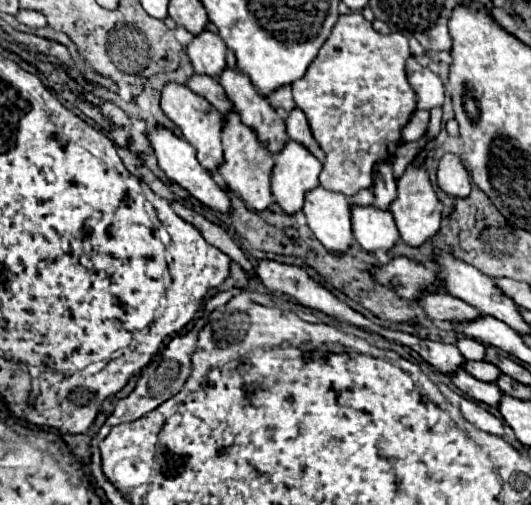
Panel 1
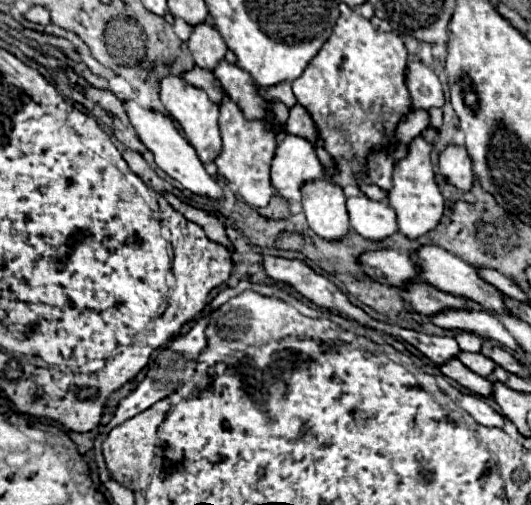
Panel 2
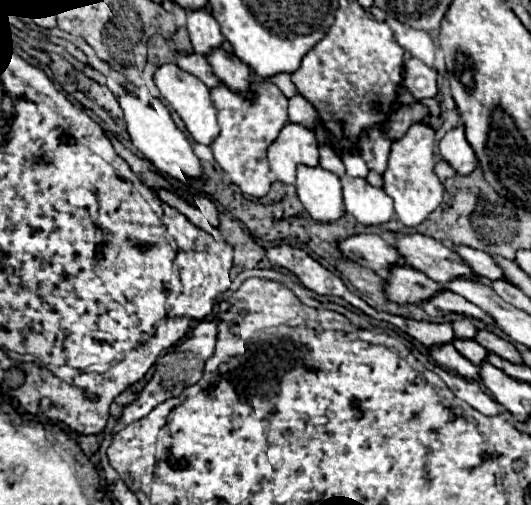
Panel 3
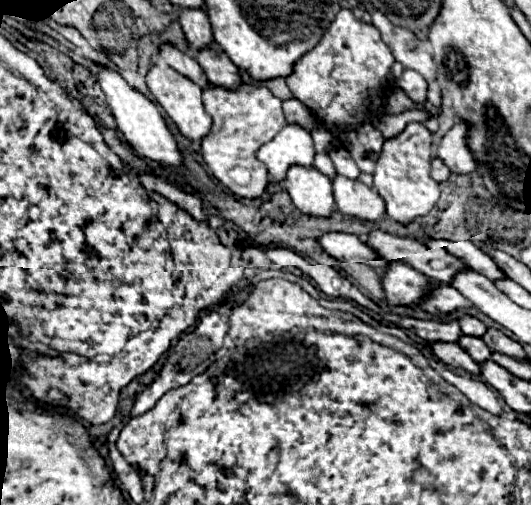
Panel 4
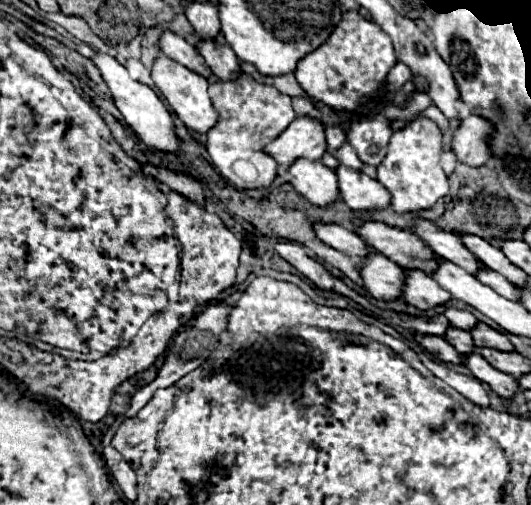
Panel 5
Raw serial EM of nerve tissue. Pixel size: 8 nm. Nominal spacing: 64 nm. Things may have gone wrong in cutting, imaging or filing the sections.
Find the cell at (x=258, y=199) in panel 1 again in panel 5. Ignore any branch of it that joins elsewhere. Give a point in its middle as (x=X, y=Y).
(x=252, y=115)

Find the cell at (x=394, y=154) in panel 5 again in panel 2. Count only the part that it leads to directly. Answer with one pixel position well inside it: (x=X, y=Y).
(x=419, y=205)

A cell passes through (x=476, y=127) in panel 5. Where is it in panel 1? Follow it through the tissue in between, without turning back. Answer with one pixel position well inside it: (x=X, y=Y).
(x=453, y=179)

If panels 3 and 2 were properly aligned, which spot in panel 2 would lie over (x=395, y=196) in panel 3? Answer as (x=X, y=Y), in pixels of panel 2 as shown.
(x=397, y=202)

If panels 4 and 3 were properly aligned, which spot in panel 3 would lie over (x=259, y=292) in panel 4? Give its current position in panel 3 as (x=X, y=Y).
(x=249, y=287)

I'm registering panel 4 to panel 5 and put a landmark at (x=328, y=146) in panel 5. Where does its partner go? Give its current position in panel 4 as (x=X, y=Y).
(x=320, y=147)

